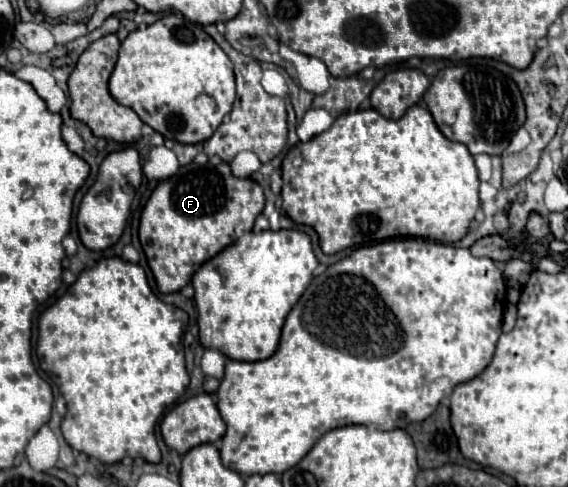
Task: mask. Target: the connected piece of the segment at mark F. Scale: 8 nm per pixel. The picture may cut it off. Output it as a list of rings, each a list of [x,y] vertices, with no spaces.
[[[189,163],[179,167],[175,177],[161,181],[145,203],[139,225],[141,247],[159,291],[181,291],[203,261],[231,245],[237,235],[253,229],[263,205],[265,197],[261,185],[253,179],[233,177],[227,163]]]

